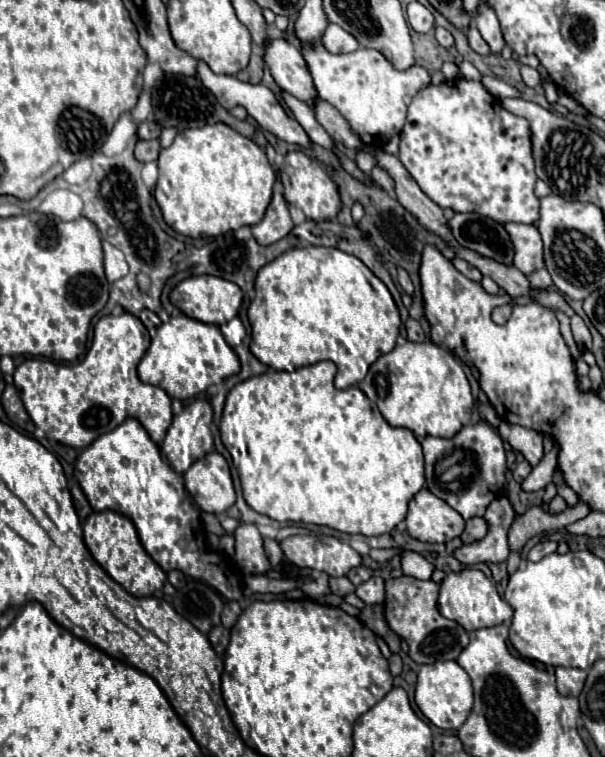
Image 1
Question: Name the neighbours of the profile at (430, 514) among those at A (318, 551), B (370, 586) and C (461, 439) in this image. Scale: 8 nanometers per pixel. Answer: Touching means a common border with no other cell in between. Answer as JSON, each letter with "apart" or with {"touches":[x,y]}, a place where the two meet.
{"A":"apart","B":"apart","C":{"touches":[445,502]}}

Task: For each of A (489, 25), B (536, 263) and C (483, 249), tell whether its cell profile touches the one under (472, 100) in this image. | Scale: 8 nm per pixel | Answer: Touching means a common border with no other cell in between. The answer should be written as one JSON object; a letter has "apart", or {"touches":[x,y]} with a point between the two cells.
{"A":"apart","B":{"touches":[519,223]},"C":{"touches":[482,215]}}

